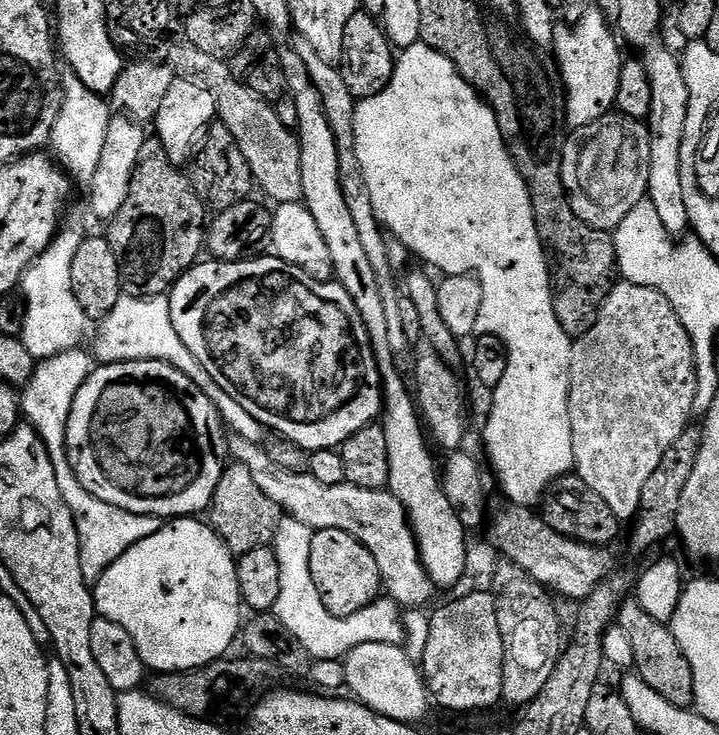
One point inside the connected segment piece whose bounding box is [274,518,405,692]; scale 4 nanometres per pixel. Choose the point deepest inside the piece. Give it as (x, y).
(326, 637)

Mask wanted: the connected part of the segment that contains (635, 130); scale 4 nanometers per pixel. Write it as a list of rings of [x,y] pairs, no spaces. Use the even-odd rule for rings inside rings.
[[[609,114],[569,131],[562,154],[562,182],[574,214],[578,214],[586,226],[615,233],[622,218],[648,194],[650,134],[647,123]]]

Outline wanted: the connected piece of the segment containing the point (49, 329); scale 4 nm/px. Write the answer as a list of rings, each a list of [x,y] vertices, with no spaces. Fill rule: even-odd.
[[[61,231],[51,246],[24,273],[22,339],[28,353],[38,362],[71,348],[81,347],[86,317],[82,306],[78,306],[74,298],[74,286],[70,278],[70,266],[74,266],[74,254],[78,254],[81,239],[81,233]]]

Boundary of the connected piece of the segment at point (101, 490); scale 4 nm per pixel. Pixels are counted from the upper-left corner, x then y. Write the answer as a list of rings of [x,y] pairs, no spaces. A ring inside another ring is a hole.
[[[127,360],[124,363],[105,364],[97,367],[88,375],[82,390],[78,390],[78,394],[74,398],[74,406],[68,415],[64,448],[68,451],[68,461],[78,482],[82,482],[82,486],[86,490],[90,490],[90,494],[94,494],[94,498],[98,498],[102,502],[110,502],[110,506],[118,506],[130,514],[161,518],[192,518],[197,514],[207,513],[212,506],[214,490],[226,467],[225,461],[222,462],[220,459],[223,456],[227,457],[230,452],[230,436],[217,406],[181,370],[167,364],[166,361]]]

